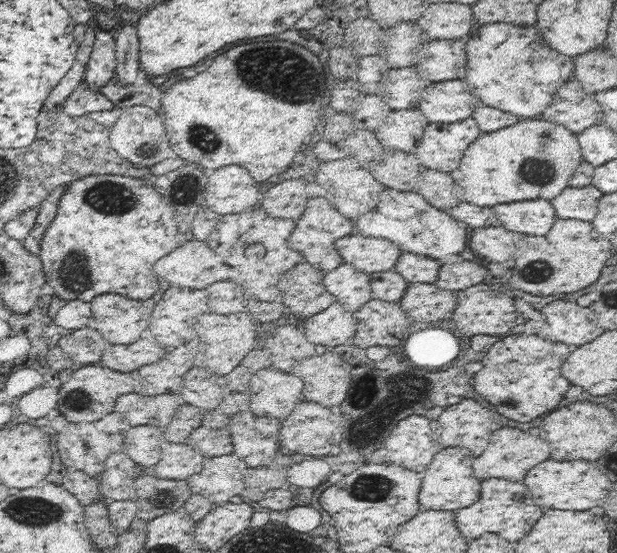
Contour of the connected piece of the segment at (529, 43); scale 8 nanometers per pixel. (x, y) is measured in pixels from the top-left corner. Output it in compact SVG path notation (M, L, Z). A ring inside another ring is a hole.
M507 23L483 25L471 33L471 39L467 41L465 79L471 91L479 97L479 101L489 107L503 109L520 119L541 117L556 94L555 91L573 73L575 65L573 61L569 61L569 57L553 51L543 39L541 45L537 45L537 35L539 31L533 27L527 29ZM531 59L541 59L541 63L531 65Z

